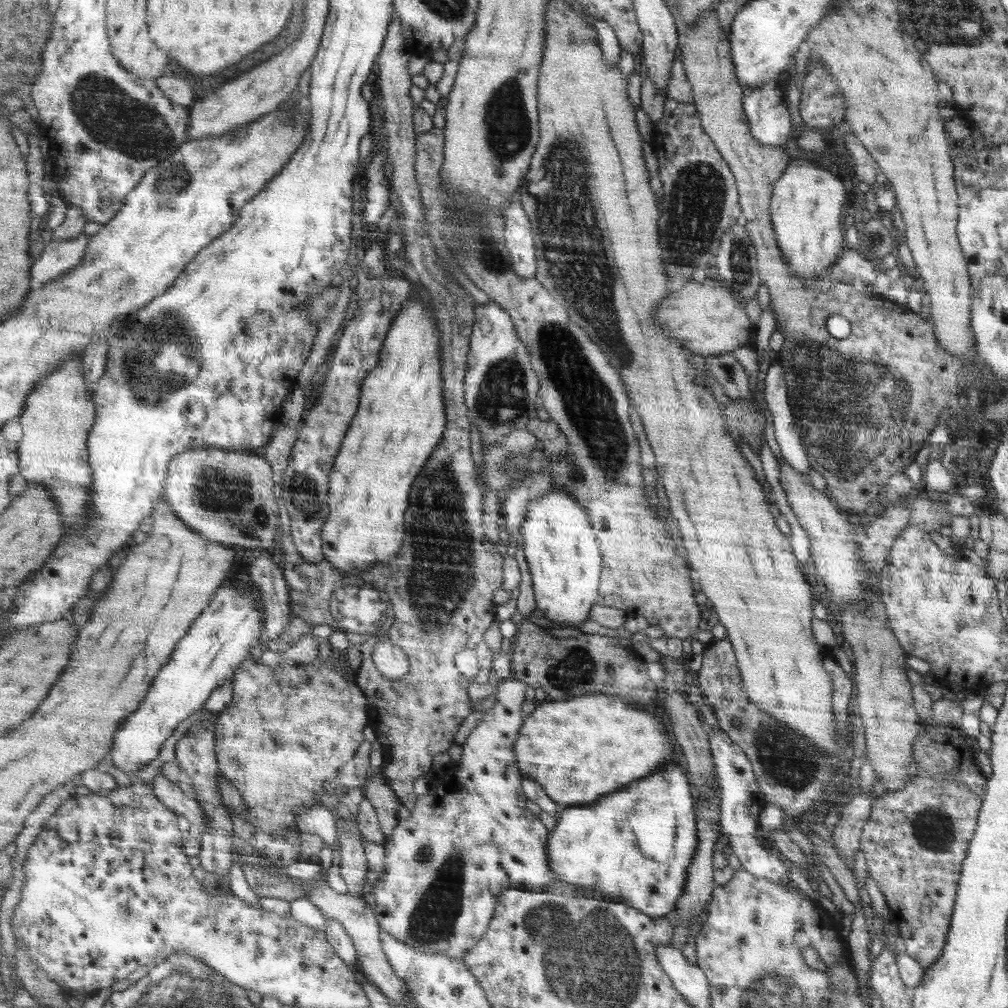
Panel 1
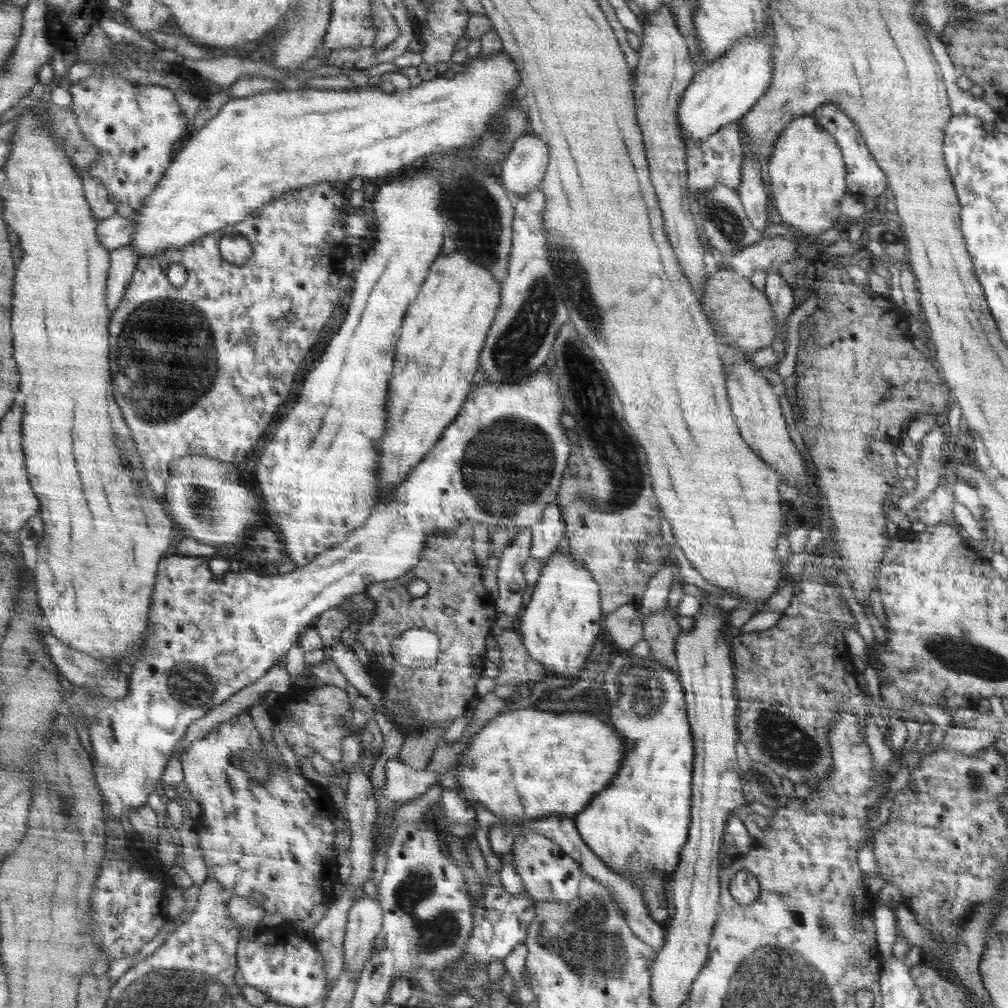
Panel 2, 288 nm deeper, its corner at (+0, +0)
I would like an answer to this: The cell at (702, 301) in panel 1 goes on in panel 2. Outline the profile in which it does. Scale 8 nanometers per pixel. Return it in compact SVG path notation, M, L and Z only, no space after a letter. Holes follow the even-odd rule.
M719 268L715 274L709 274L707 282L703 282L703 296L699 296L699 306L709 320L717 344L725 348L733 348L739 352L757 352L759 348L769 346L775 340L777 324L773 320L773 310L765 292L757 290L753 284L747 282L749 278L737 276L729 268Z

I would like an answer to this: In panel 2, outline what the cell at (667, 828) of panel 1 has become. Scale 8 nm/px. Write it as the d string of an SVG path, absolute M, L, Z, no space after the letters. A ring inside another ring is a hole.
M625 650L611 658L611 664L603 674L603 690L607 698L613 698L607 704L621 710L621 714L609 714L609 720L617 728L617 732L625 736L627 754L621 764L621 772L617 772L615 776L617 780L609 782L605 794L595 794L587 808L573 816L573 820L577 834L587 850L595 854L609 872L631 884L633 890L637 890L645 912L661 924L667 916L671 916L665 904L665 884L673 880L675 866L679 864L681 850L687 842L689 776L693 772L695 756L693 740L687 726L687 702L683 688L673 672L659 666L651 654L645 658L637 658Z

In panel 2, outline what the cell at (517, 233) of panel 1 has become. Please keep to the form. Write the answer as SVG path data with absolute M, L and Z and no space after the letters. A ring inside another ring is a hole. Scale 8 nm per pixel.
M535 134L517 140L509 160L499 168L499 180L513 198L513 202L529 198L531 192L539 190L549 168L547 144Z

